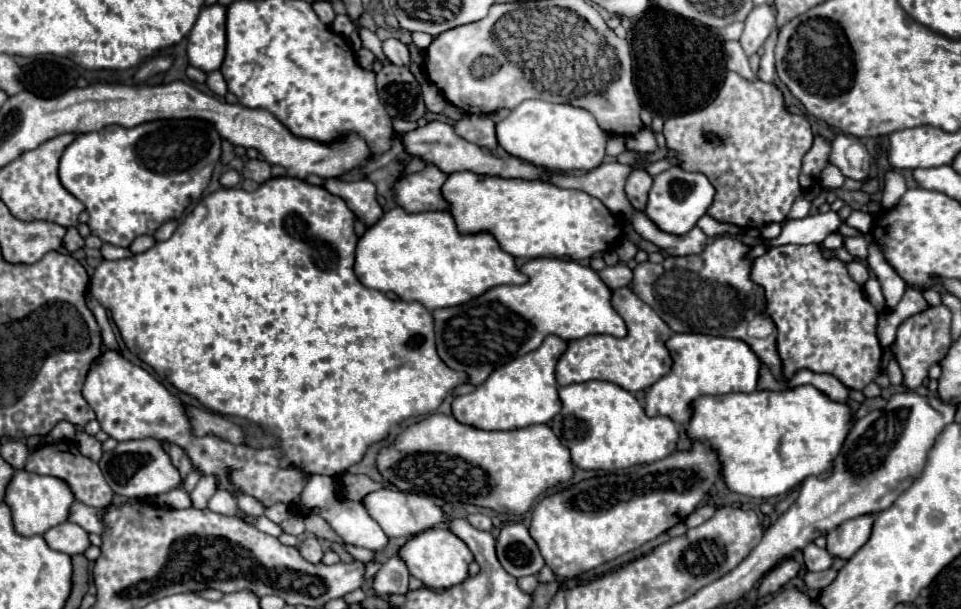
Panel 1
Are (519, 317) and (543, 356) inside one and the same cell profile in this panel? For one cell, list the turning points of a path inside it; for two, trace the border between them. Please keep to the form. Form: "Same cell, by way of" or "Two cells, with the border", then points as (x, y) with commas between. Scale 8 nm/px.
Two cells, with the border (476, 386), (484, 383), (502, 365), (506, 365), (506, 363), (538, 349), (548, 335), (557, 335), (560, 339), (568, 342)

